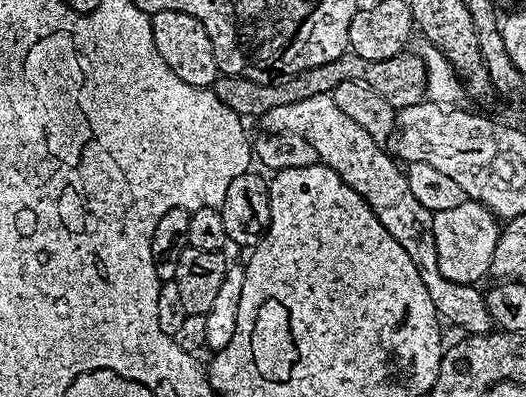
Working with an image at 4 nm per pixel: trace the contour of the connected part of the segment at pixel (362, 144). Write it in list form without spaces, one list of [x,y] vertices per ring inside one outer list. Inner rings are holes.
[[[333,95],[304,98],[304,102],[292,102],[292,106],[276,106],[261,116],[260,124],[263,133],[300,134],[304,142],[309,142],[316,149],[319,161],[336,170],[336,174],[340,174],[340,178],[348,182],[348,186],[352,186],[360,198],[364,198],[372,214],[376,214],[380,226],[384,226],[384,230],[388,230],[388,234],[400,242],[408,258],[412,258],[412,266],[416,266],[416,274],[420,274],[420,282],[424,282],[424,290],[428,290],[432,306],[436,306],[439,317],[447,325],[455,324],[469,335],[486,335],[493,329],[483,289],[472,284],[457,284],[440,274],[440,258],[436,254],[436,238],[432,234],[434,213],[420,206],[418,199],[412,195],[399,161],[393,155],[390,157],[382,149],[385,147],[374,140],[364,126],[356,126],[348,114],[342,113]]]

